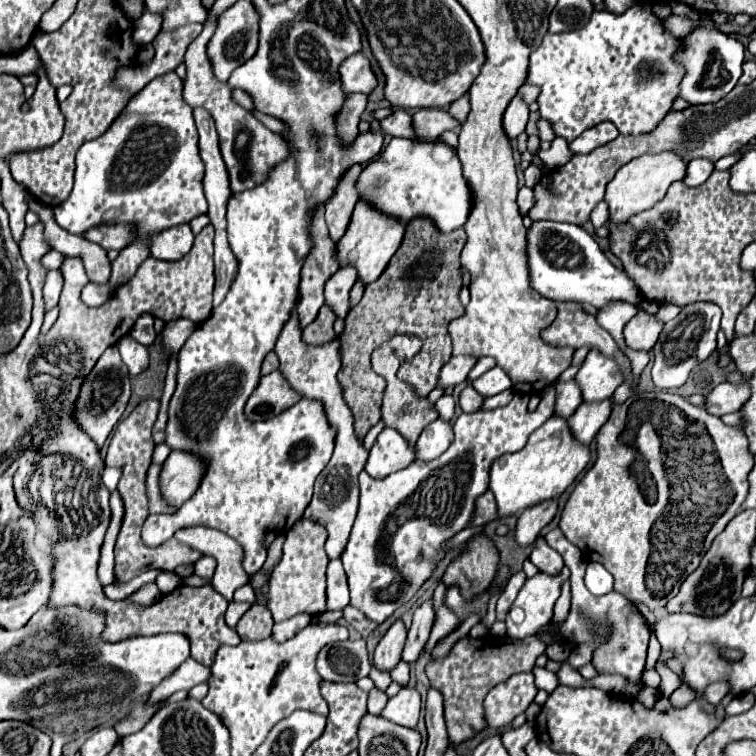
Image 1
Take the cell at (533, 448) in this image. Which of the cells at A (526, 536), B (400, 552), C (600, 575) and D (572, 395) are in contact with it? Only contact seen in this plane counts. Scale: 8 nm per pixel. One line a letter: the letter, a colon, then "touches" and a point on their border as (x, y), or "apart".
A: touches (536, 504)
B: touches (515, 451)
C: apart
D: touches (561, 416)

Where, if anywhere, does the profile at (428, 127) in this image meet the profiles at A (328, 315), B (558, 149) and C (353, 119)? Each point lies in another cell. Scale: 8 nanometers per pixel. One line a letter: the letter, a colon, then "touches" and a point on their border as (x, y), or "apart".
A: apart
B: apart
C: apart

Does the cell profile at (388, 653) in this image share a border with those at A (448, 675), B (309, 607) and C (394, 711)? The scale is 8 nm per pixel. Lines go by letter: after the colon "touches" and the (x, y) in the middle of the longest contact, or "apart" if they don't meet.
A: apart
B: apart
C: apart

